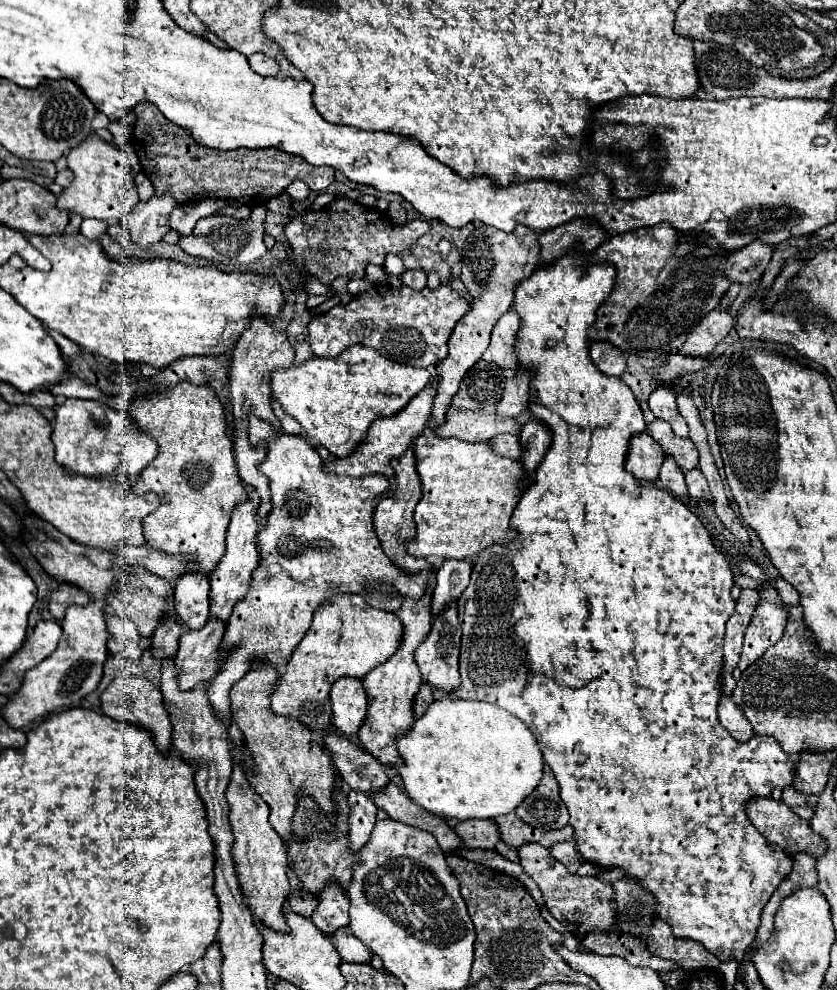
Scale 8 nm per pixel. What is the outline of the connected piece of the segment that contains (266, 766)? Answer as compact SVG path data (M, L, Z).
M253 660L249 672L233 684L229 698L233 722L243 732L245 746L253 760L253 770L247 772L247 780L251 788L269 804L269 824L287 842L291 838L291 818L295 812L297 794L305 790L305 794L315 798L315 802L323 808L329 820L333 820L335 804L331 804L331 794L341 784L341 778L337 776L331 758L325 754L325 750L307 726L299 724L299 720L293 720L289 716L273 714L269 706L269 696L277 680L279 672L273 666L261 660Z

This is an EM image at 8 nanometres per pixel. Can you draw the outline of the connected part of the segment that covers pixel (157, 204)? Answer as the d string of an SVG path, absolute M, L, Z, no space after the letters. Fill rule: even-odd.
M153 196L149 202L139 202L125 218L123 218L123 228L127 230L127 240L149 248L151 244L159 242L167 232L169 232L169 212L177 206L177 202L173 200L173 196Z

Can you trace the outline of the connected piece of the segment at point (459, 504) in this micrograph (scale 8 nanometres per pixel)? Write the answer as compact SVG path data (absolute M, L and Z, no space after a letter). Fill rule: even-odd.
M421 434L415 440L415 456L417 472L423 482L423 498L415 508L417 536L413 542L409 542L409 552L413 552L413 556L463 560L467 556L479 554L493 542L511 540L517 536L517 532L509 526L509 518L519 502L521 492L529 486L529 478L525 476L527 472L517 460L493 454L491 446L485 442L463 442L433 434Z

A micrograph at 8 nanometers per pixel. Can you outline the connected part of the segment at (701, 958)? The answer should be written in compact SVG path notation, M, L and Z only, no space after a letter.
M661 918L653 920L653 926L647 932L641 932L639 938L645 942L651 954L677 962L679 968L685 972L691 970L719 970L719 960L705 952L695 940L677 940L671 936L669 924L665 924Z

